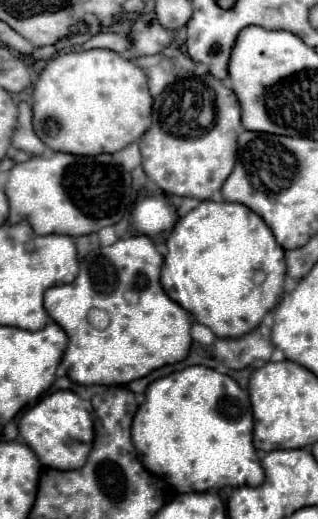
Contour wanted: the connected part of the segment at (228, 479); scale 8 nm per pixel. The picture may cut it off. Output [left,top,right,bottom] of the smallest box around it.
[131,366,263,492]

